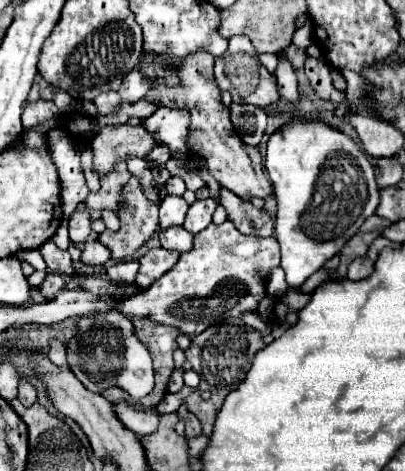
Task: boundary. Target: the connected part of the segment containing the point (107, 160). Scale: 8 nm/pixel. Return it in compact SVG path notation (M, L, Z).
M143 125L131 127L105 127L93 141L93 167L91 171L101 177L111 173L119 161L127 157L141 157L145 159L147 153L155 147L155 139L143 131Z

